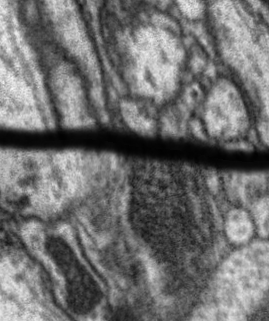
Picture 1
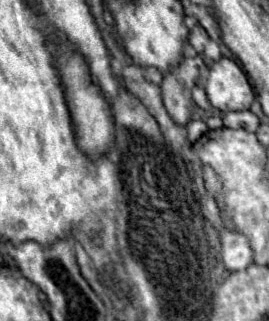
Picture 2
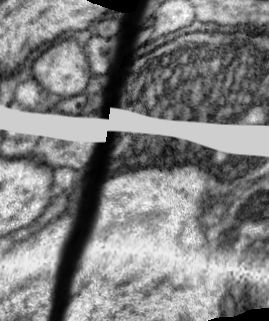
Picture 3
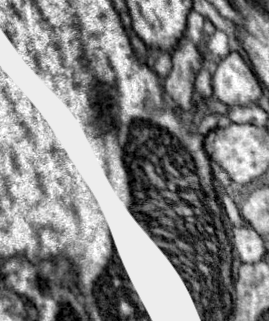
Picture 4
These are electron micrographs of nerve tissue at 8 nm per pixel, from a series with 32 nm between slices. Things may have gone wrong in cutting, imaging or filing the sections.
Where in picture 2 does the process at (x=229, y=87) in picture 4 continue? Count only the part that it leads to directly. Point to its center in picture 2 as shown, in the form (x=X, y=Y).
(x=228, y=90)

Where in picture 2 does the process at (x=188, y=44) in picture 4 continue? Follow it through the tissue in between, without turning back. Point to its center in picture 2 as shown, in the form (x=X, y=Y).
(x=178, y=84)

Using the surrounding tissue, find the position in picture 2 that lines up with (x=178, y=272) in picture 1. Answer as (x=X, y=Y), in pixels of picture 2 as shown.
(x=175, y=298)

